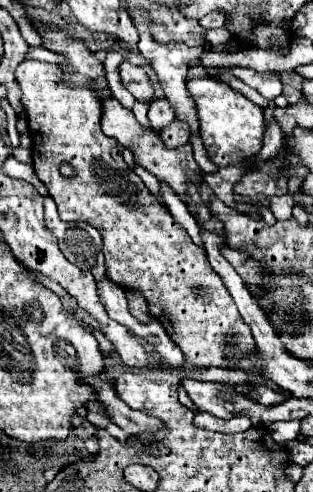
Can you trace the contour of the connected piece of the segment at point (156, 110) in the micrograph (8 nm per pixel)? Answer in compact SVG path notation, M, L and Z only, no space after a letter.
M155 99L149 105L149 121L153 129L163 129L175 119L175 111L171 111L171 105L167 99Z

